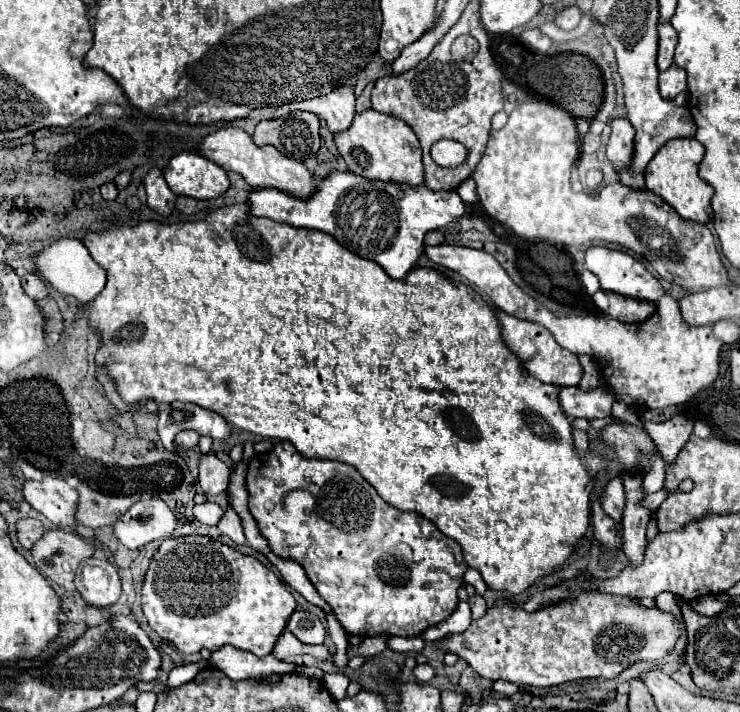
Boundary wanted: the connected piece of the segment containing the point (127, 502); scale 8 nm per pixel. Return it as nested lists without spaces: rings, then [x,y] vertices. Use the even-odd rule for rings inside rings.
[[[85,482],[77,484],[79,502],[75,510],[75,520],[81,526],[99,528],[99,526],[111,526],[117,516],[125,514],[133,502],[139,500],[139,494],[133,496],[105,496],[103,492],[97,492],[89,488]]]

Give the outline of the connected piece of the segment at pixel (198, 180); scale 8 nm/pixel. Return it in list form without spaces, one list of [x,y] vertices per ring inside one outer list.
[[[197,152],[175,154],[163,170],[173,194],[197,200],[211,200],[229,188],[227,172]]]

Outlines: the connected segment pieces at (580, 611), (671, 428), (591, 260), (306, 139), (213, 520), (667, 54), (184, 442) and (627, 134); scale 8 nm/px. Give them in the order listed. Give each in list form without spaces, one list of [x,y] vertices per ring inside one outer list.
[[[585,592],[571,602],[557,604],[557,608],[543,608],[535,614],[525,612],[521,606],[493,606],[483,618],[471,622],[465,632],[441,640],[441,646],[445,652],[453,652],[463,658],[483,678],[507,680],[517,686],[557,686],[583,678],[617,678],[623,670],[639,660],[661,660],[673,650],[681,632],[683,620],[675,618],[671,612],[655,606],[647,608],[627,596],[623,598],[599,592]]]
[[[677,414],[675,418],[667,420],[667,422],[661,422],[661,424],[645,422],[645,420],[643,420],[643,424],[645,424],[649,436],[655,442],[657,452],[661,454],[665,464],[671,466],[675,462],[677,454],[681,452],[681,448],[685,446],[685,442],[689,440],[689,436],[691,436],[693,420],[689,420],[683,414]]]
[[[591,246],[585,254],[585,266],[599,278],[601,288],[607,292],[617,292],[621,296],[649,300],[649,302],[657,302],[665,294],[661,282],[643,266],[643,262],[639,262],[637,258],[633,258],[627,252],[611,250],[605,246]]]
[[[293,112],[275,120],[257,124],[253,142],[257,146],[271,144],[281,154],[305,162],[319,150],[319,120],[311,112]]]
[[[203,502],[203,504],[195,504],[195,506],[193,506],[193,514],[195,514],[195,518],[197,518],[201,524],[217,526],[219,518],[223,516],[223,510],[221,510],[221,506],[215,504],[215,502]]]
[[[659,24],[659,70],[667,70],[673,64],[673,52],[677,46],[677,32],[671,24]]]
[[[183,430],[175,436],[175,444],[181,448],[195,448],[199,442],[199,434],[195,430]]]
[[[615,118],[611,126],[613,130],[611,130],[609,144],[607,144],[607,158],[611,160],[615,172],[621,172],[633,164],[635,128],[631,126],[627,118]]]

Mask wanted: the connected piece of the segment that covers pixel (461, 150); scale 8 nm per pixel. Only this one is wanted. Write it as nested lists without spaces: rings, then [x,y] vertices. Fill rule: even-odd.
[[[442,139],[431,147],[431,157],[441,167],[453,168],[467,157],[468,150],[457,141]]]

